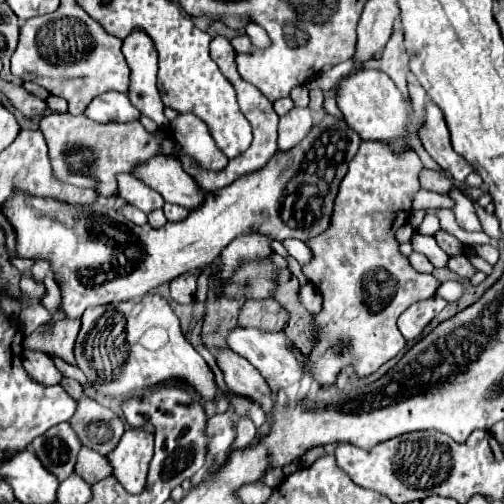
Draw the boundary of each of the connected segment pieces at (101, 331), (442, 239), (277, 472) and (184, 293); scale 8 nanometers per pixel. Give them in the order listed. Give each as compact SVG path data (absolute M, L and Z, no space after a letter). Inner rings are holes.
M158 293L144 295L140 301L122 301L120 305L100 305L86 309L82 315L82 329L76 339L74 355L76 365L84 371L84 375L92 383L92 389L108 397L130 397L140 389L166 381L170 377L180 377L192 383L204 399L216 399L220 395L214 373L210 371L202 355L184 339L178 317L174 315L168 301ZM147 334L154 343L153 347L159 346L161 341L166 343L152 351L149 348L151 346L144 346Z
M438 231L434 237L436 237L438 245L440 245L448 255L458 255L458 253L462 253L462 243L460 243L456 237L452 237L450 233Z
M270 469L264 474L261 482L271 488L276 488L284 480L285 475L281 469Z
M196 269L196 271L190 271L190 273L184 273L180 277L176 277L172 283L170 283L170 293L172 293L172 299L176 303L192 303L194 301L194 293L196 293L196 279L200 275L202 269Z

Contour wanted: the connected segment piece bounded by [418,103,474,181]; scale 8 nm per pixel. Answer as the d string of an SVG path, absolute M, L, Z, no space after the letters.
M424 105L424 117L418 129L418 137L422 141L422 147L440 165L440 169L448 171L456 181L464 181L474 171L472 165L452 149L450 133L438 105Z

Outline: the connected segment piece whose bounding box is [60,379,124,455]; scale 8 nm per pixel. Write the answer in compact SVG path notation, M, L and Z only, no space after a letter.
M62 379L60 385L78 403L78 409L72 415L70 425L76 431L80 443L102 455L108 455L118 445L124 433L122 419L116 413L112 413L108 407L94 401L84 391L84 387L74 379Z

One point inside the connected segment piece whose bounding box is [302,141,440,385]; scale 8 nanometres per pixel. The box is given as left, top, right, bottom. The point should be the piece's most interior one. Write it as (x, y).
(360, 250)

